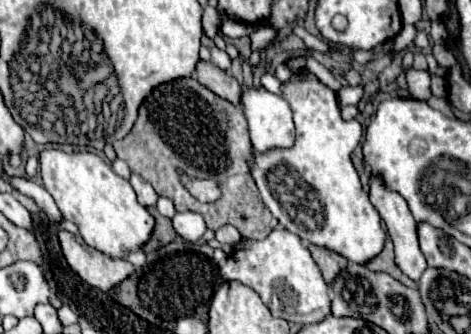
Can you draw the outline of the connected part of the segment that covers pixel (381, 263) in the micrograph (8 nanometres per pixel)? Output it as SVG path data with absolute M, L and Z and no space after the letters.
M387 240L387 242L385 242L383 252L381 252L375 260L371 260L367 268L369 268L369 270L373 270L373 272L385 272L385 274L389 274L389 276L397 278L399 282L403 282L403 284L405 284L405 286L409 286L409 288L417 288L417 286L419 286L415 280L407 278L407 276L399 270L399 266L395 264L395 254L393 254L393 242L391 242L391 240Z

